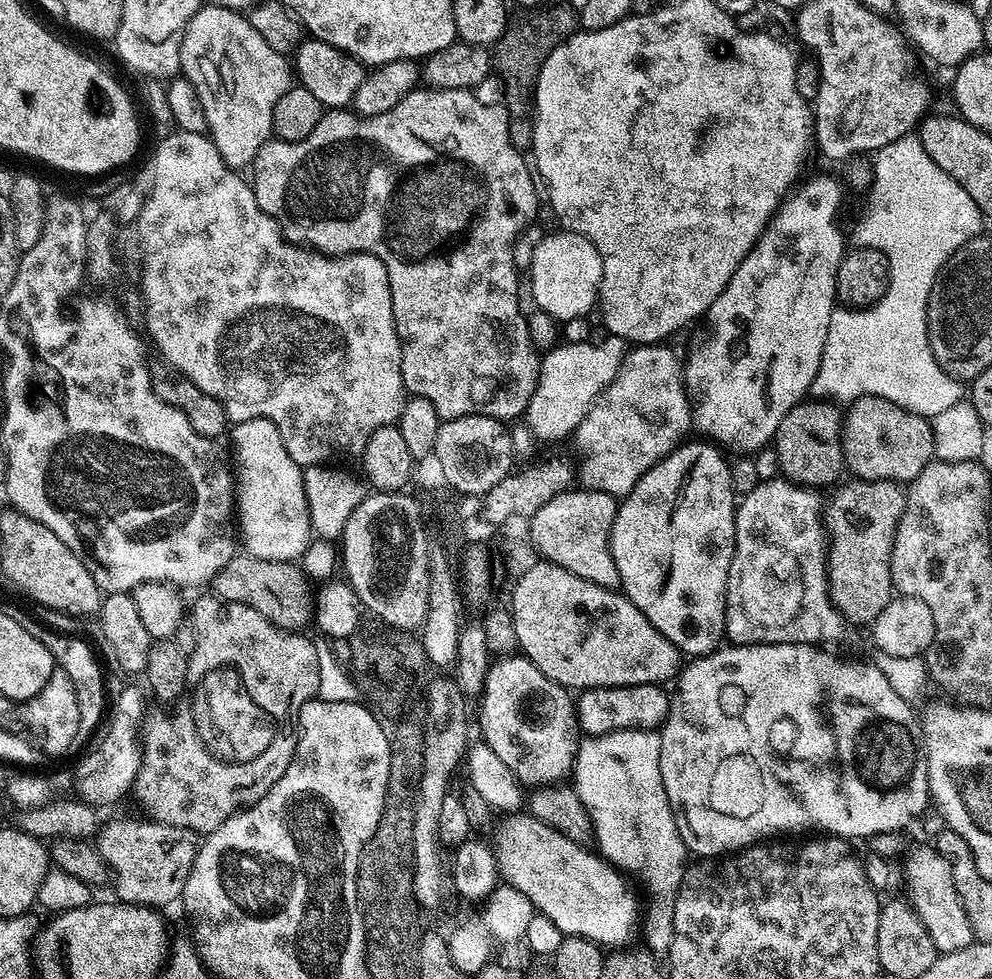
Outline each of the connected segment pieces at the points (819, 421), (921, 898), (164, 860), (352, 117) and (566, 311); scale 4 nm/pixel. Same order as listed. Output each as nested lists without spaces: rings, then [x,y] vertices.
[[[808,398],[794,405],[790,414],[782,418],[774,437],[774,451],[783,479],[813,490],[835,485],[841,479],[840,472],[845,471],[844,448],[840,445],[842,412],[836,408],[839,407],[835,403]]]
[[[932,846],[916,848],[910,852],[903,857],[904,884],[908,887],[906,900],[916,912],[922,926],[926,926],[937,953],[953,952],[970,946],[974,942],[970,920],[962,910],[958,890],[954,890],[954,874],[950,874],[950,862]]]
[[[139,818],[140,820],[112,820],[99,829],[94,843],[100,851],[100,857],[108,865],[108,871],[116,876],[116,892],[125,904],[142,904],[145,906],[161,906],[160,904],[172,904],[181,899],[186,886],[186,878],[192,869],[192,863],[196,857],[198,847],[197,833],[185,828],[175,828],[169,824],[157,824],[151,818]]]
[[[424,86],[406,94],[406,98],[402,98],[394,110],[386,110],[386,114],[358,116],[352,110],[325,111],[318,126],[314,126],[314,130],[310,130],[310,134],[298,142],[269,138],[252,160],[250,183],[258,206],[262,206],[262,210],[270,214],[274,222],[278,222],[280,233],[291,244],[315,245],[325,254],[365,252],[386,266],[394,326],[400,339],[400,369],[404,387],[411,395],[427,398],[434,405],[434,410],[438,410],[441,421],[467,416],[489,416],[495,420],[512,422],[527,413],[530,398],[538,386],[542,359],[528,333],[528,316],[520,309],[520,280],[516,277],[516,239],[536,216],[537,181],[525,153],[510,142],[508,109],[500,102],[487,104],[476,95],[475,91],[466,88],[446,90]]]
[[[568,229],[544,237],[534,248],[530,260],[530,290],[539,311],[557,322],[588,316],[599,299],[602,276],[601,255],[582,234]]]

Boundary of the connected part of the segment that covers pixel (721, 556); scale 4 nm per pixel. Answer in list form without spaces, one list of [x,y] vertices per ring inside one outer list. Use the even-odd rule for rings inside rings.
[[[700,442],[704,444],[681,443],[680,447],[674,449],[666,459],[658,461],[648,473],[640,479],[630,490],[628,496],[619,501],[614,526],[612,527],[612,537],[610,546],[612,547],[612,557],[614,566],[618,566],[618,578],[620,588],[642,614],[662,635],[670,641],[673,646],[680,649],[685,657],[695,658],[705,656],[721,647],[726,636],[726,613],[728,611],[728,575],[730,574],[730,562],[734,558],[734,546],[736,545],[736,509],[738,507],[738,497],[736,491],[732,489],[730,474],[732,473],[729,461],[724,461],[725,453],[717,445],[711,442]]]

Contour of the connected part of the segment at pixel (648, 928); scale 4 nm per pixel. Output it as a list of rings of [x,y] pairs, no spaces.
[[[621,730],[589,735],[581,739],[580,747],[576,750],[575,776],[574,790],[592,819],[594,840],[597,845],[600,843],[599,855],[620,869],[621,873],[636,872],[648,895],[648,905],[642,908],[643,943],[647,951],[657,958],[667,957],[670,942],[674,942],[674,902],[690,853],[678,834],[670,798],[666,798],[666,786],[662,786],[659,735],[648,730]]]

